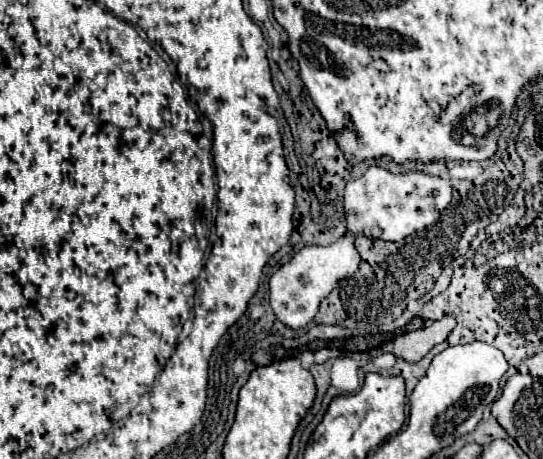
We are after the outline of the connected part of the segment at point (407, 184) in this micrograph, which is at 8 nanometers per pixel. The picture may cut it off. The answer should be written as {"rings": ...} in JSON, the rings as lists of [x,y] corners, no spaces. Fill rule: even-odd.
{"rings":[[[381,166],[367,168],[359,178],[345,186],[345,216],[351,222],[353,232],[397,242],[429,224],[433,224],[439,214],[449,206],[453,196],[453,186],[449,180],[421,170],[407,170],[393,174]],[[385,226],[385,228],[379,228]]]}

